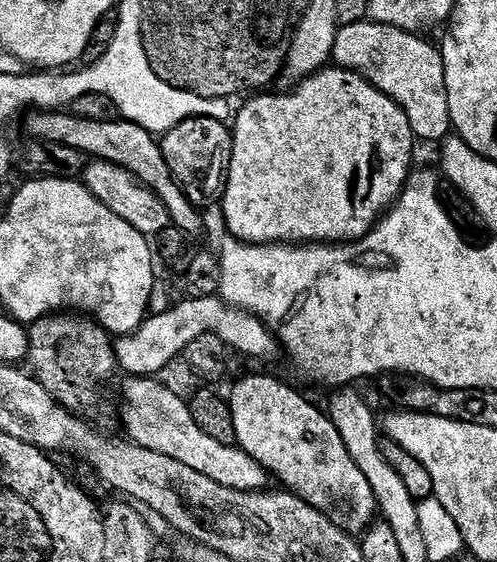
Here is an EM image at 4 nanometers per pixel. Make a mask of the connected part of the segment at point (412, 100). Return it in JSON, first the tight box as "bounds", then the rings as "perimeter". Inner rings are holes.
{"bounds":[332,20,453,142],"perimeter":[[[372,20],[358,22],[355,26],[342,26],[335,36],[332,61],[340,69],[361,74],[371,85],[379,88],[379,92],[395,100],[411,124],[414,139],[441,142],[453,130],[451,107],[447,104],[447,80],[440,49],[421,38],[424,37]],[[373,42],[382,42],[385,47],[380,50],[373,46]]]}

